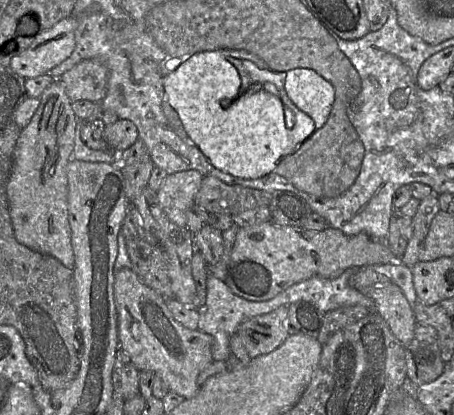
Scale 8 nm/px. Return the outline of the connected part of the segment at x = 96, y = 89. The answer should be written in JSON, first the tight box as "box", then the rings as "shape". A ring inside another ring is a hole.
{"box":[58,59,109,103],"shape":[[[95,59],[83,60],[58,78],[70,101],[89,100],[100,103],[107,94],[109,73],[106,66]]]}

